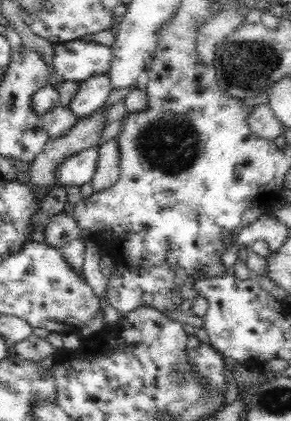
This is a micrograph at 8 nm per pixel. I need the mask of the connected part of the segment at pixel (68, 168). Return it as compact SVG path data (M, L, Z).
M90 147L67 158L57 170L58 186L75 184L80 187L82 184L90 183L95 173L98 157L99 150L96 147Z

